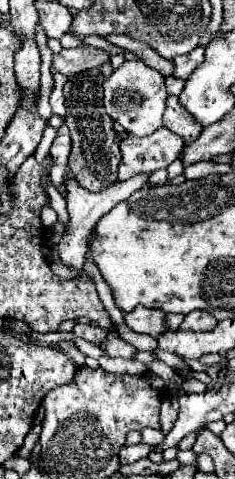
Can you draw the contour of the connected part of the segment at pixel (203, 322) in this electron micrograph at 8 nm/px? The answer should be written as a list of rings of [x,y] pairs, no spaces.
[[[192,311],[186,315],[186,319],[182,321],[180,329],[184,331],[212,331],[216,327],[216,319],[212,317],[212,313],[204,313],[204,311]]]

